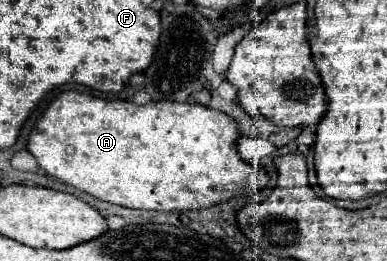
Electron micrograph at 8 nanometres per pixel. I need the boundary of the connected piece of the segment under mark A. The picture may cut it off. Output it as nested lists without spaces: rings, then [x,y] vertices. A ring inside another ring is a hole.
[[[65,90],[61,94],[57,94],[49,104],[47,108],[43,110],[43,114],[39,116],[37,120],[37,128],[29,134],[27,138],[27,150],[37,158],[37,164],[39,168],[57,178],[59,182],[63,184],[69,184],[69,186],[75,186],[99,200],[105,200],[105,202],[111,202],[111,204],[119,204],[119,206],[127,206],[127,208],[143,208],[143,210],[159,210],[159,212],[171,212],[171,210],[197,210],[197,208],[209,208],[217,202],[225,202],[229,198],[247,198],[251,194],[255,194],[257,190],[261,188],[267,188],[267,174],[265,170],[261,168],[253,168],[249,164],[245,164],[237,150],[235,150],[235,140],[239,138],[239,130],[237,130],[237,124],[235,120],[229,120],[227,114],[219,112],[219,110],[209,110],[209,108],[203,108],[199,104],[179,104],[179,102],[149,102],[145,106],[137,106],[129,100],[103,100],[103,98],[97,98],[97,96],[91,96],[91,94],[85,94],[85,92],[75,92],[75,90]]]

